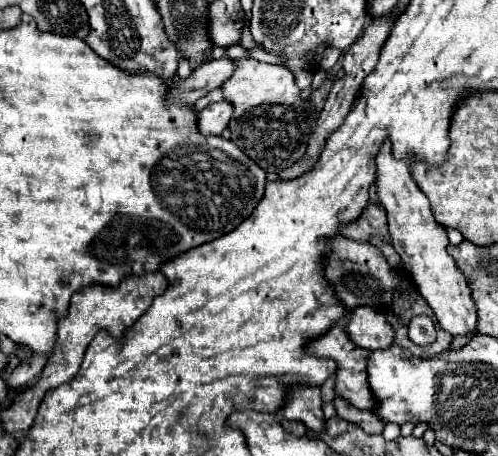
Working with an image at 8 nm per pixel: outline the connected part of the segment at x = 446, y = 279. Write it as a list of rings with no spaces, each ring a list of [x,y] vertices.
[[[389,139],[383,141],[377,153],[377,197],[379,203],[387,211],[389,219],[389,235],[395,251],[399,253],[405,269],[411,273],[419,293],[433,309],[441,329],[451,333],[453,337],[465,337],[477,331],[477,307],[471,299],[471,291],[465,283],[465,277],[455,265],[455,259],[447,253],[447,233],[441,227],[429,209],[429,199],[417,187],[409,173],[409,165],[403,159],[395,159],[391,153]]]

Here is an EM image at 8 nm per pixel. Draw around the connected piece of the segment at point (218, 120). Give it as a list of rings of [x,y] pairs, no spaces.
[[[225,101],[211,103],[197,115],[197,129],[201,135],[221,135],[221,131],[227,127],[229,117],[233,109]]]

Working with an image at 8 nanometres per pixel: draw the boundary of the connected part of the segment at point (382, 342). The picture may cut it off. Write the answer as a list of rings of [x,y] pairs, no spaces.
[[[355,307],[349,313],[347,329],[349,341],[365,349],[383,349],[393,345],[393,329],[385,323],[385,317],[373,307]]]

